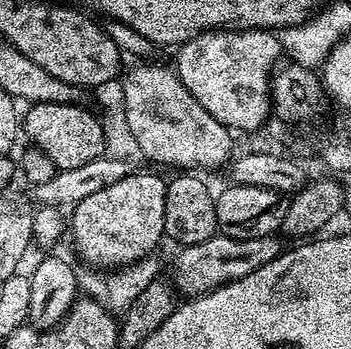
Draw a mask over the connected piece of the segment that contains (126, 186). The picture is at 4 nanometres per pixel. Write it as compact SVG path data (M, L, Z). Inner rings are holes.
M130 172L123 180L110 184L100 192L87 196L71 210L71 234L77 254L89 268L120 268L130 266L154 253L165 238L163 204L164 177L157 174ZM73 214L73 218L72 218Z

